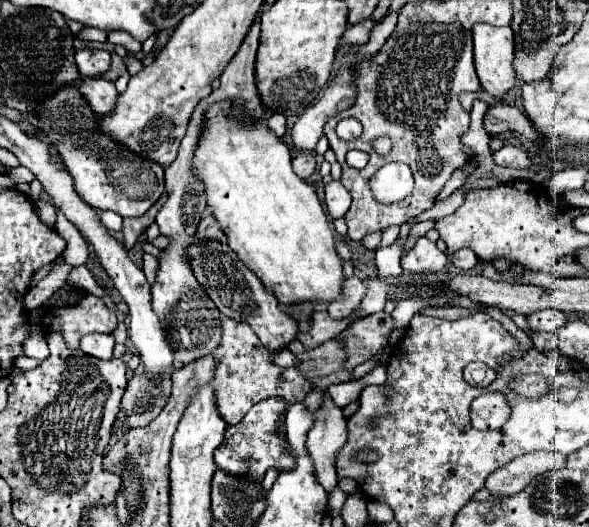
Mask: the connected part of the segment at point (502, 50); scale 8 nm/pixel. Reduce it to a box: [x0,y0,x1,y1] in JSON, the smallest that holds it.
[474,24,514,100]

